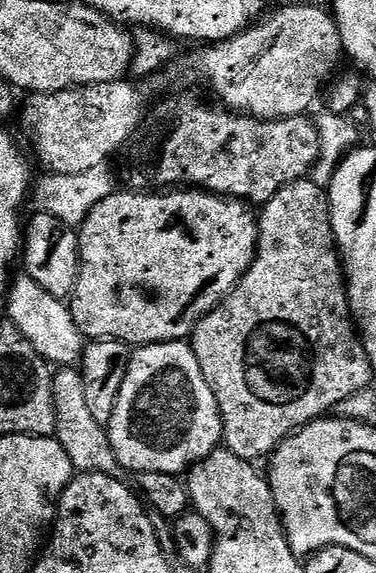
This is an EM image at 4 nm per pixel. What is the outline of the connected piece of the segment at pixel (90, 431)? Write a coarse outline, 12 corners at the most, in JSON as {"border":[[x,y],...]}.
{"border":[[74,367],[54,373],[54,437],[78,473],[119,472]]}

